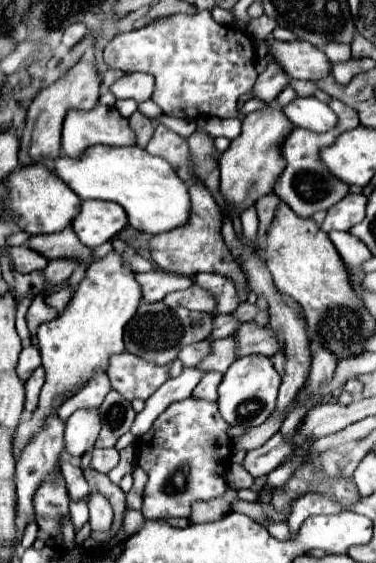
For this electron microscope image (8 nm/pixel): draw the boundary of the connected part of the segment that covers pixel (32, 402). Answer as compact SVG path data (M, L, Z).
M38 367L32 377L26 381L26 403L24 403L24 411L26 413L32 413L36 407L38 407L38 395L40 395L40 389L44 385L44 367Z

